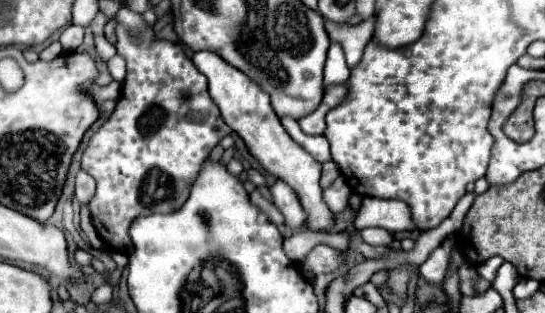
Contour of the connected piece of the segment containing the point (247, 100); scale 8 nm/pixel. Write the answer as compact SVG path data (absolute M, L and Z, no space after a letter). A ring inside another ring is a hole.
M196 51L192 61L198 67L198 71L208 77L210 97L220 107L226 125L244 139L248 151L262 163L262 167L268 173L290 183L290 187L296 191L302 207L308 213L306 225L312 231L330 229L334 225L334 219L332 219L332 211L324 205L322 189L318 185L318 175L320 175L318 165L320 163L316 163L314 157L308 157L308 153L304 153L304 149L300 149L300 145L296 145L286 135L278 115L274 113L274 109L270 105L270 95L266 91L262 91L260 85L256 85L248 75L240 73L236 67L228 65L222 57L218 57L212 51Z

